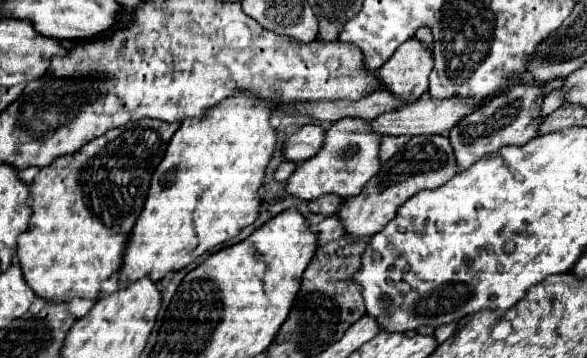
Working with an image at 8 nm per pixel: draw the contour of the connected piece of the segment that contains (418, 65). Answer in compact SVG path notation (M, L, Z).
M411 39L393 53L393 57L383 65L383 69L377 71L377 79L381 87L395 97L415 101L423 93L427 93L431 65L431 53L417 39Z

